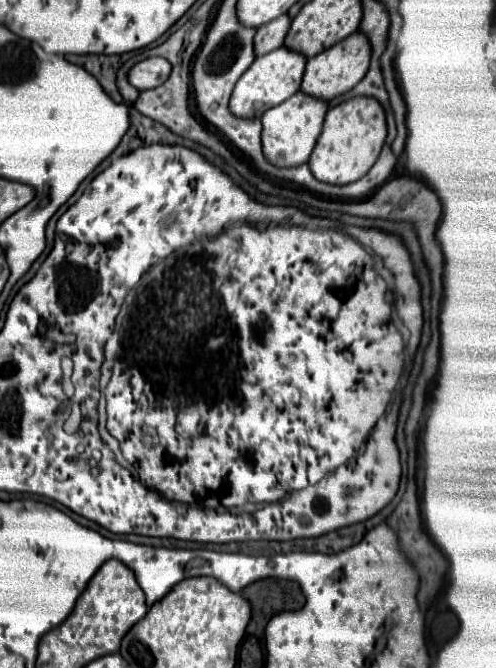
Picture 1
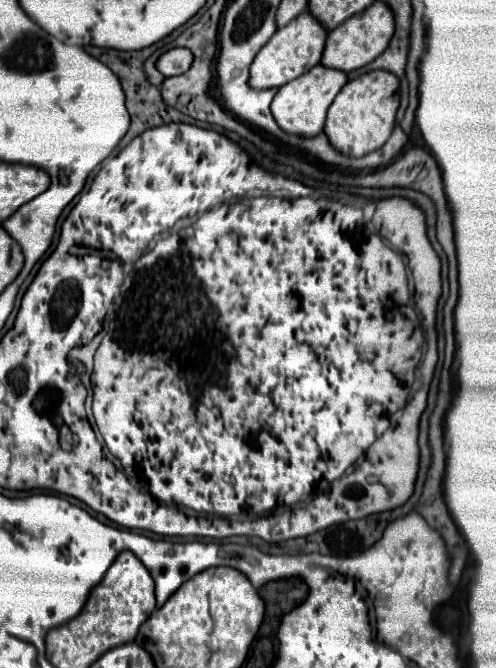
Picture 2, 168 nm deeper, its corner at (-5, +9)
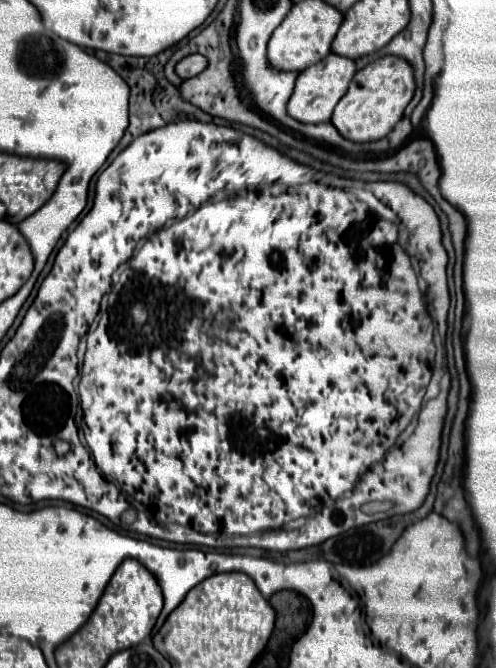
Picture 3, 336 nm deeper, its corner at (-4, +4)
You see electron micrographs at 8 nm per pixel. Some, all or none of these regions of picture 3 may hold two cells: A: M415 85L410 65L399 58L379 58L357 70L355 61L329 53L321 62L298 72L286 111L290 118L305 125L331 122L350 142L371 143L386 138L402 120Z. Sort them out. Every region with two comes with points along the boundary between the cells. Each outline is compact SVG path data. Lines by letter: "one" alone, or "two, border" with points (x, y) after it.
A: two, border (357, 70), (348, 83), (346, 90), (332, 109), (330, 121)

